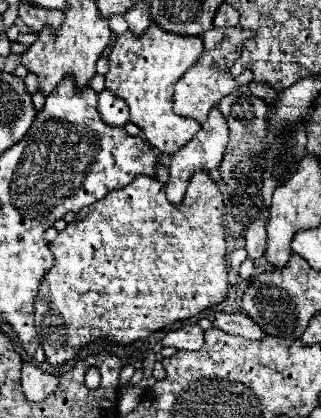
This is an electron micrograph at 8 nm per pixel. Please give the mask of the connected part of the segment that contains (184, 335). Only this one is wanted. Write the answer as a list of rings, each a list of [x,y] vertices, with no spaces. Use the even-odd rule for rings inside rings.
[[[183,324],[181,328],[167,332],[161,340],[163,346],[173,346],[177,350],[201,350],[205,344],[203,328],[197,324]]]

